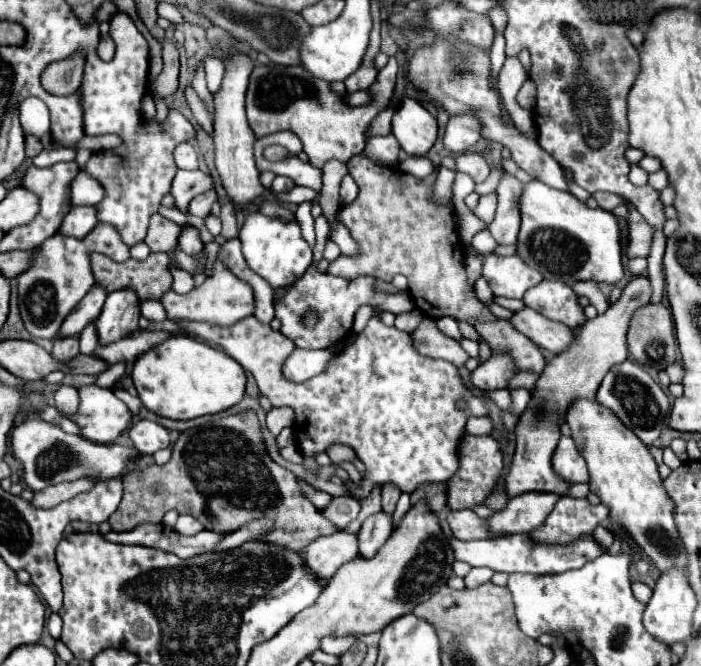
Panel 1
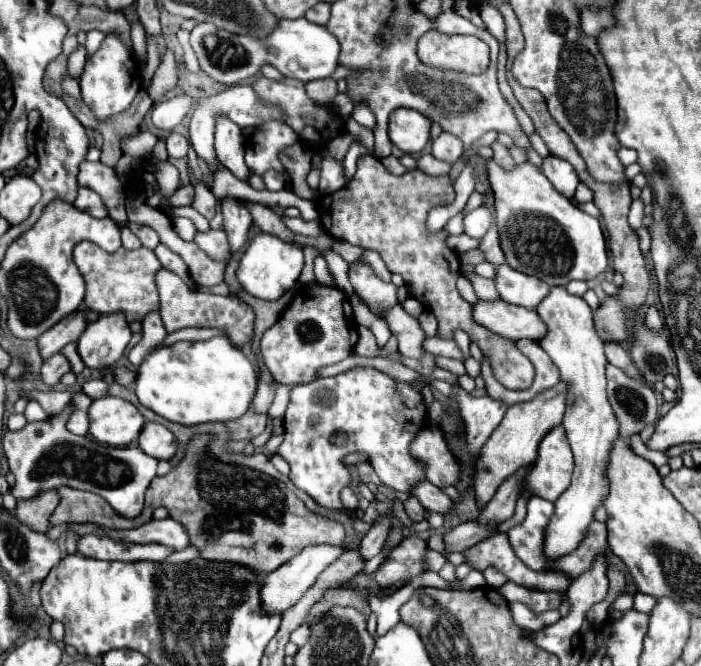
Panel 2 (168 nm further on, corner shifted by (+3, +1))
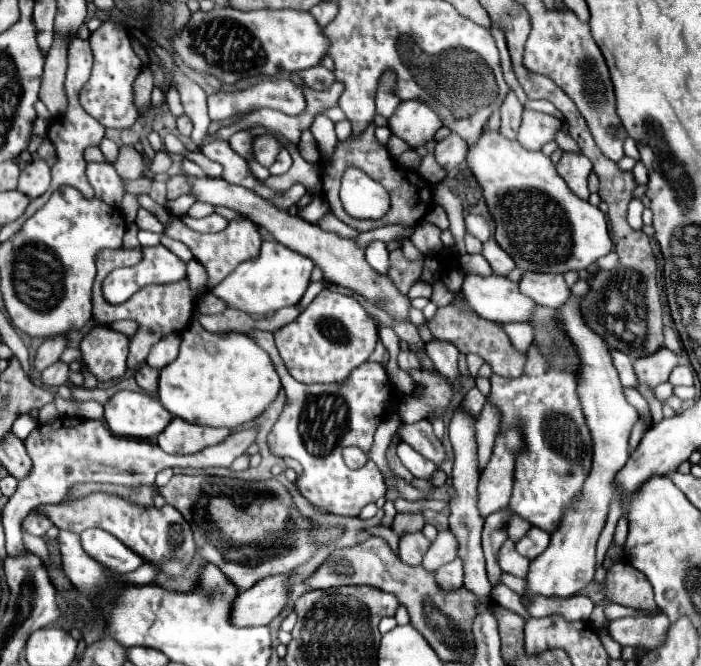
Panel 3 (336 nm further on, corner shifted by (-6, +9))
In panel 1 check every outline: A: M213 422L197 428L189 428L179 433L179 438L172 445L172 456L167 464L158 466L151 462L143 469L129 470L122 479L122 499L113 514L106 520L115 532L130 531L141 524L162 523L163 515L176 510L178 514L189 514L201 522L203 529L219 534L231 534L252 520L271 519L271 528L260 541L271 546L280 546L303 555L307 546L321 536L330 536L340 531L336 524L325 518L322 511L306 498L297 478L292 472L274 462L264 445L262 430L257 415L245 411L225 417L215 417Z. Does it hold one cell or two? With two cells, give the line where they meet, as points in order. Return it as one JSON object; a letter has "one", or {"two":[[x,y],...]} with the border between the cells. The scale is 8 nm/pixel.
{"A":"one"}

